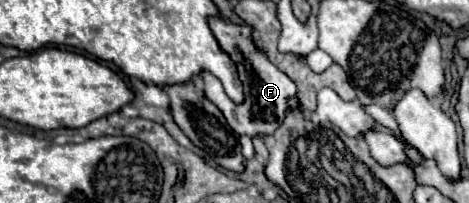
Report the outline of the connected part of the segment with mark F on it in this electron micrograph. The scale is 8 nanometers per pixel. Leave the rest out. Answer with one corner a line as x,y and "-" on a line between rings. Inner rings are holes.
210,18
210,28
212,28
214,36
216,36
220,48
224,52
228,52
232,56
232,60
236,62
240,80
244,82
246,100
244,100
244,104
234,104
226,96
220,80
214,78
212,74
204,74
202,72
206,98
222,110
222,114
226,116
226,120
228,120
228,124
230,124
230,128
234,132
246,134
246,136
268,136
268,134
274,134
274,130
284,122
288,108
298,108
298,110
302,108
300,100
298,100
298,94
296,94
294,82
284,72
280,72
262,52
258,52
258,48
250,40
252,26
248,26
248,24
238,26
238,24
232,24
230,20
226,20
226,18

